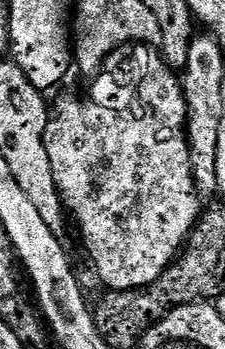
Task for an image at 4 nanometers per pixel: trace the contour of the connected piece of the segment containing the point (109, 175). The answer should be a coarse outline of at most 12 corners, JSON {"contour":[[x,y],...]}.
{"contour":[[148,44],[53,101],[44,150],[107,289],[203,211],[185,94]]}

